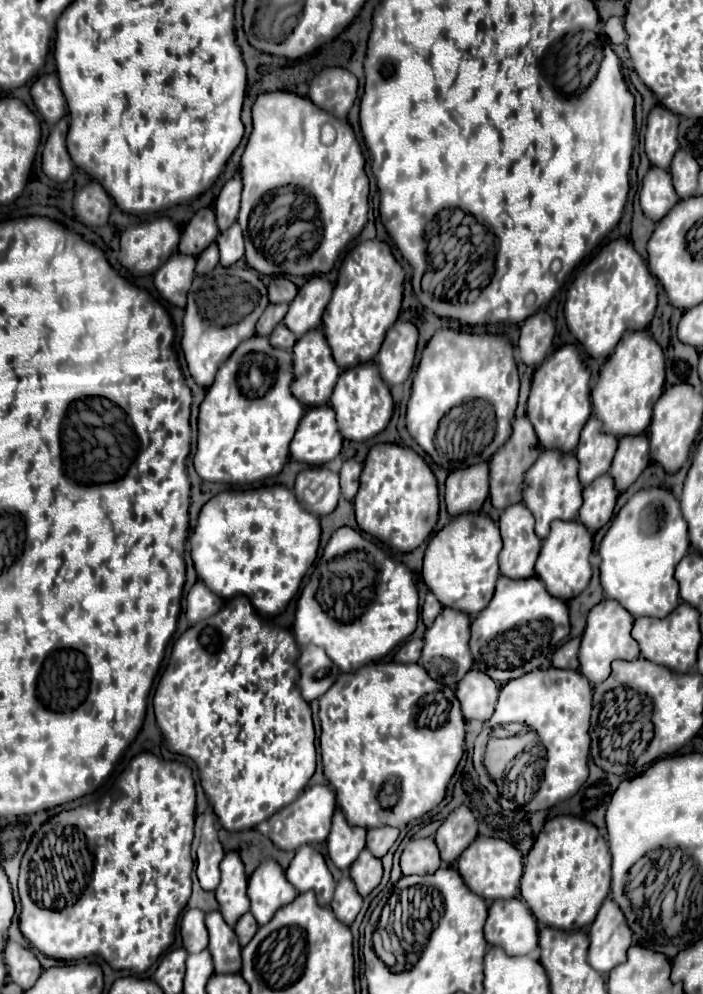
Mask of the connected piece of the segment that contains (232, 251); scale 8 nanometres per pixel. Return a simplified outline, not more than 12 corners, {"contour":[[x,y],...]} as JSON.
{"contour":[[240,224],[220,232],[220,264],[230,266],[244,256]]}

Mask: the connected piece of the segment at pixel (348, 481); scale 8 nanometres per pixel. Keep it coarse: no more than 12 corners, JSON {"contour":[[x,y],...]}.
{"contour":[[352,460],[342,464],[340,488],[346,500],[358,492],[362,464]]}

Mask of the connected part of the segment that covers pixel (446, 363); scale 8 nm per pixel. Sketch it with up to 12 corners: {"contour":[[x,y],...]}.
{"contour":[[440,328],[426,344],[406,430],[436,460],[440,418],[470,398],[510,436],[518,368],[504,334]]}

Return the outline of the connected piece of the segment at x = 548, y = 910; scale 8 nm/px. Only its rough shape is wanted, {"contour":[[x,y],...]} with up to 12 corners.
{"contour":[[554,816],[524,862],[536,920],[580,930],[610,892],[594,824]]}

